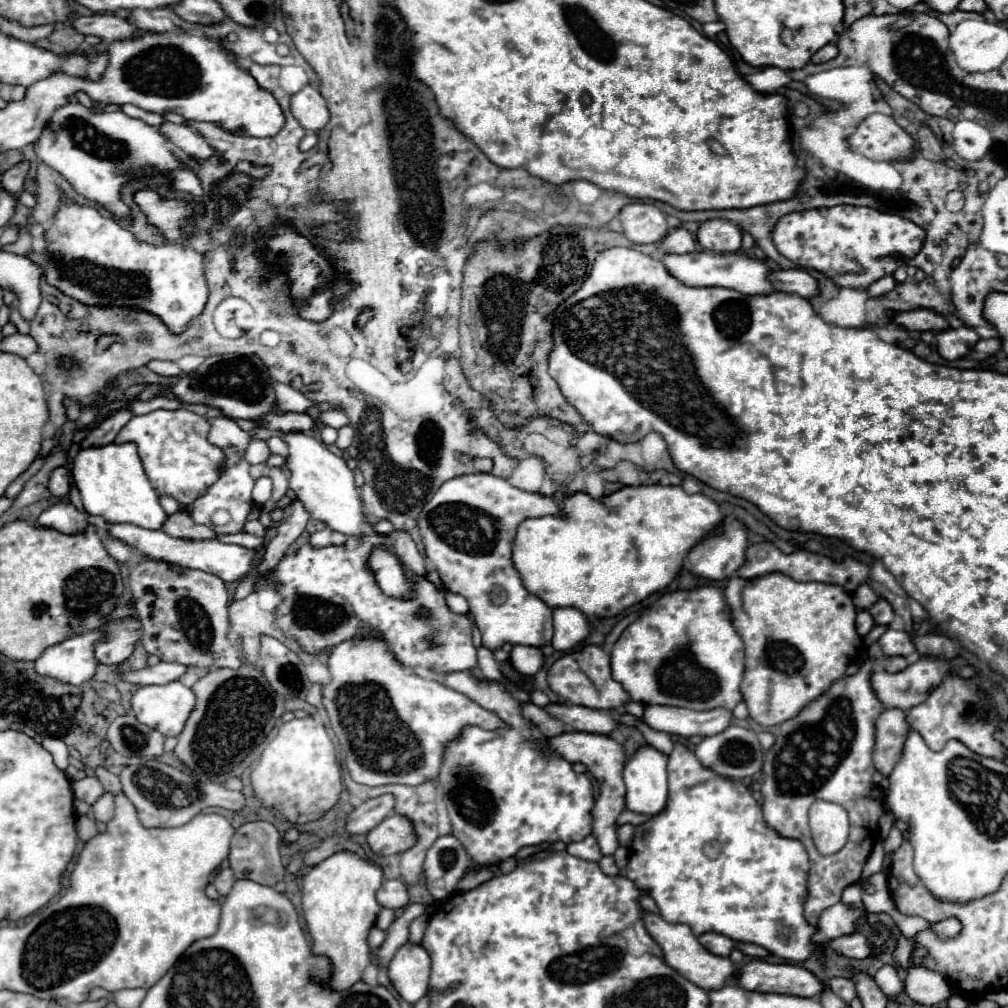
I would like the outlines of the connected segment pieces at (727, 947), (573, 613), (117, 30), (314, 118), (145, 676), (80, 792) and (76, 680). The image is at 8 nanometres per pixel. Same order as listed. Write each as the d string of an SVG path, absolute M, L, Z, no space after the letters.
M708 932L708 934L702 934L700 938L700 944L716 954L716 956L730 956L732 948L734 948L734 940L728 940L728 936L722 936L722 934L714 934L714 932Z
M556 608L552 618L554 618L552 646L560 652L568 652L578 642L582 642L590 632L588 618L576 608Z
M90 14L90 16L78 16L72 20L72 28L80 34L94 34L100 36L106 42L112 40L124 40L132 36L140 36L142 30L128 24L128 20L112 16L112 14Z
M314 84L304 86L300 92L292 96L290 110L294 118L302 124L302 128L310 132L322 130L330 120L330 110L326 106L326 100Z
M156 664L150 668L142 668L136 672L128 672L122 678L128 682L134 682L138 686L146 686L146 684L170 684L174 680L180 680L186 674L188 666L184 664Z
M86 776L82 780L76 780L72 784L72 790L74 790L74 796L84 800L86 804L94 804L104 792L104 788L96 776Z
M96 632L76 634L60 644L54 644L34 660L34 670L40 676L50 676L64 684L82 684L96 672L96 660L92 656L92 644L100 640Z

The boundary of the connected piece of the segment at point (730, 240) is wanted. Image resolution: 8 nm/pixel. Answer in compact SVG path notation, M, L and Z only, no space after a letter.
M706 220L698 230L698 244L714 252L736 252L742 242L742 230L730 220Z

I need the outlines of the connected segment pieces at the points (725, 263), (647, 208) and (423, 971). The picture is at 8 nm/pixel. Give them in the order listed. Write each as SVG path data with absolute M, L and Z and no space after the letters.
M690 252L690 254L668 254L664 256L664 264L668 268L668 272L672 272L672 276L676 276L680 282L684 284L692 284L692 286L722 286L722 288L730 288L736 290L740 294L746 296L766 296L772 294L772 284L766 280L768 274L768 266L764 262L758 262L756 258L750 256L742 256L742 254L708 254L708 252Z
M648 202L626 204L620 212L620 222L626 238L636 244L660 242L668 234L666 214Z
M406 942L394 954L388 976L396 988L396 992L410 1004L416 1004L428 990L430 976L430 956L424 946Z

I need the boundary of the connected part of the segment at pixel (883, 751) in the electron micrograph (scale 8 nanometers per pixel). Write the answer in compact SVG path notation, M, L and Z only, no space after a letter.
M902 710L882 712L876 720L876 744L872 750L874 768L886 778L900 758L904 736L910 730Z

